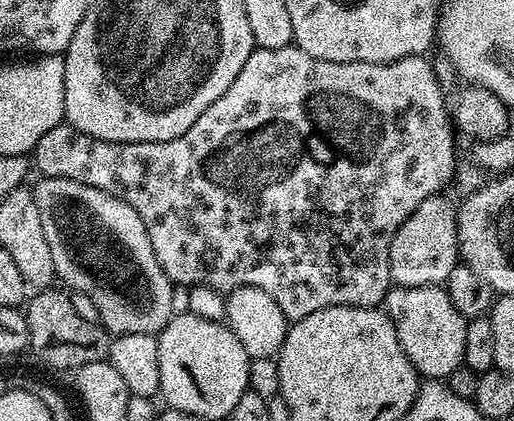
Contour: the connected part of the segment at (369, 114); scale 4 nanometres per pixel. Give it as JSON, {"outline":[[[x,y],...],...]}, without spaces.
{"outline":[[[295,44],[284,46],[283,48],[275,48],[274,50],[271,48],[255,48],[251,52],[251,56],[247,56],[247,64],[243,64],[243,68],[239,72],[239,76],[235,76],[231,88],[227,88],[227,92],[223,92],[223,96],[219,96],[219,100],[215,100],[215,104],[211,104],[211,108],[207,108],[207,112],[203,112],[203,116],[199,116],[199,120],[195,120],[195,124],[191,124],[191,128],[187,128],[187,132],[183,132],[183,136],[179,136],[170,142],[108,142],[107,140],[99,140],[86,134],[80,134],[74,126],[62,124],[51,128],[51,132],[43,132],[39,144],[35,144],[35,148],[31,151],[31,162],[35,167],[36,173],[42,178],[66,178],[67,180],[82,182],[91,188],[99,188],[103,192],[107,192],[111,196],[131,204],[131,208],[135,208],[135,212],[139,212],[139,220],[143,220],[143,224],[147,228],[147,236],[151,236],[151,248],[155,248],[155,260],[159,260],[165,275],[169,278],[170,282],[178,287],[210,286],[222,292],[228,292],[240,286],[263,288],[263,292],[267,292],[267,296],[271,296],[271,300],[275,300],[275,304],[279,304],[279,308],[283,308],[283,312],[290,323],[311,316],[311,312],[319,312],[323,308],[331,308],[332,306],[371,306],[377,308],[384,303],[385,294],[391,289],[389,281],[391,276],[389,253],[391,252],[391,240],[395,236],[395,232],[403,224],[403,220],[407,220],[407,216],[411,216],[411,212],[415,212],[415,208],[419,208],[419,204],[423,204],[423,200],[438,197],[444,191],[441,189],[449,181],[451,183],[454,181],[459,169],[457,142],[453,139],[455,123],[451,117],[450,107],[448,105],[445,107],[445,94],[441,91],[441,82],[437,79],[437,74],[433,71],[433,66],[427,59],[428,57],[416,54],[415,56],[407,56],[406,58],[400,58],[394,62],[384,62],[383,64],[371,64],[370,62],[328,62],[327,60],[315,60],[315,56],[307,56],[307,52],[303,52]]]}

